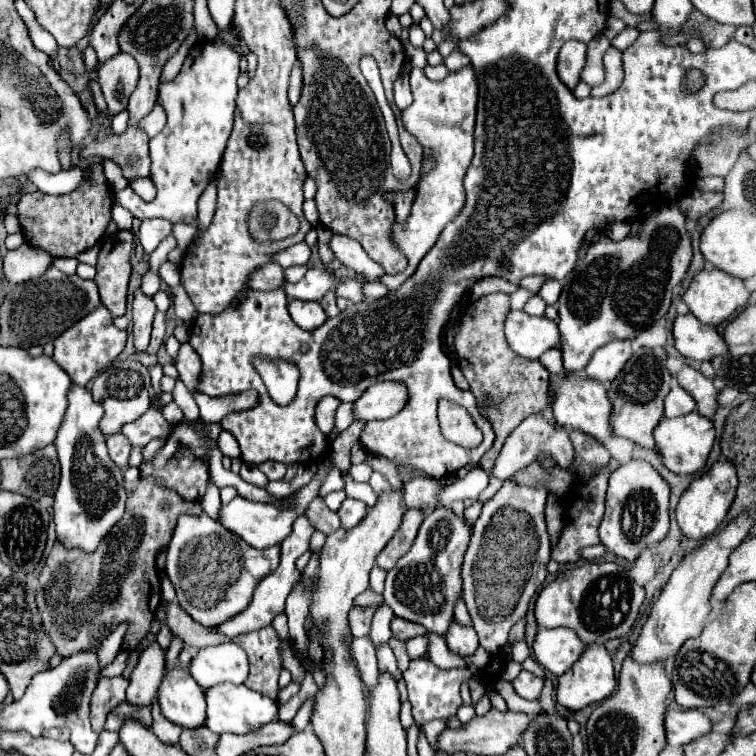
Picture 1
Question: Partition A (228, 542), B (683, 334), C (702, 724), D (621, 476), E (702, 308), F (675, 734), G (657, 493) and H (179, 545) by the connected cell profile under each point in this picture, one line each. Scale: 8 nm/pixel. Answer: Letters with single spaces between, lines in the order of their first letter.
A H
B
C F
D G
E

